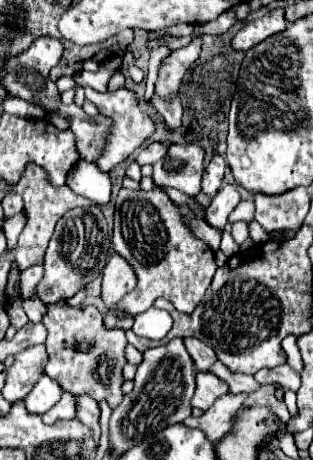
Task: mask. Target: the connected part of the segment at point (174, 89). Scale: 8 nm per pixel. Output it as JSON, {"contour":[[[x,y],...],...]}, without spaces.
{"contour":[[[195,38],[185,48],[173,50],[171,56],[161,62],[161,72],[159,72],[159,80],[155,84],[155,92],[163,98],[177,94],[187,68],[197,60],[199,52],[201,52],[201,38]]]}

